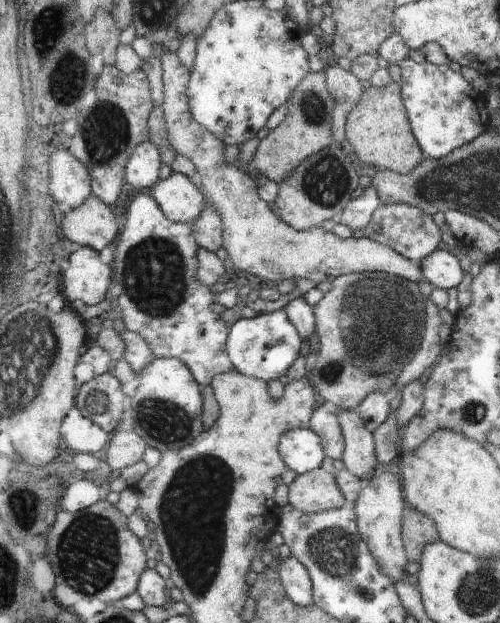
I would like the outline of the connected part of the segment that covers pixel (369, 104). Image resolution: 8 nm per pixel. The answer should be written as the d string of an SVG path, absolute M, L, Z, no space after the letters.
M391 82L385 87L370 86L362 93L355 107L349 108L346 138L353 148L353 158L362 170L391 170L406 174L421 161L421 151L406 114L401 88Z

